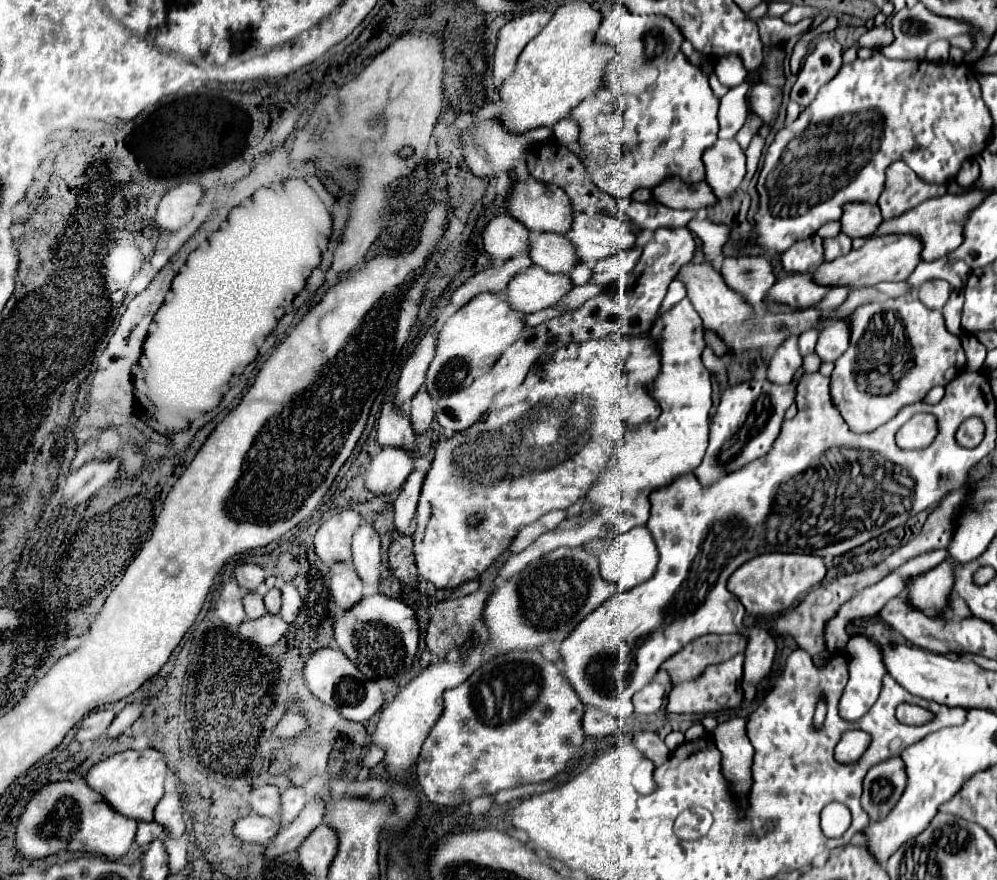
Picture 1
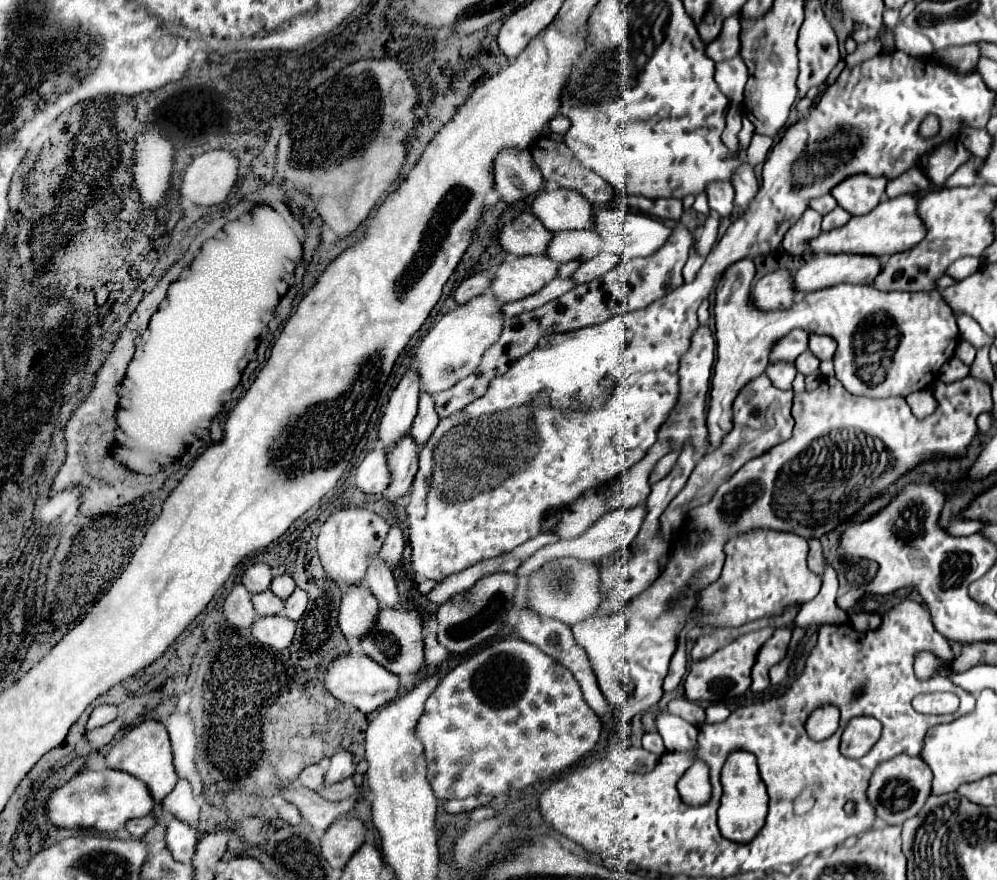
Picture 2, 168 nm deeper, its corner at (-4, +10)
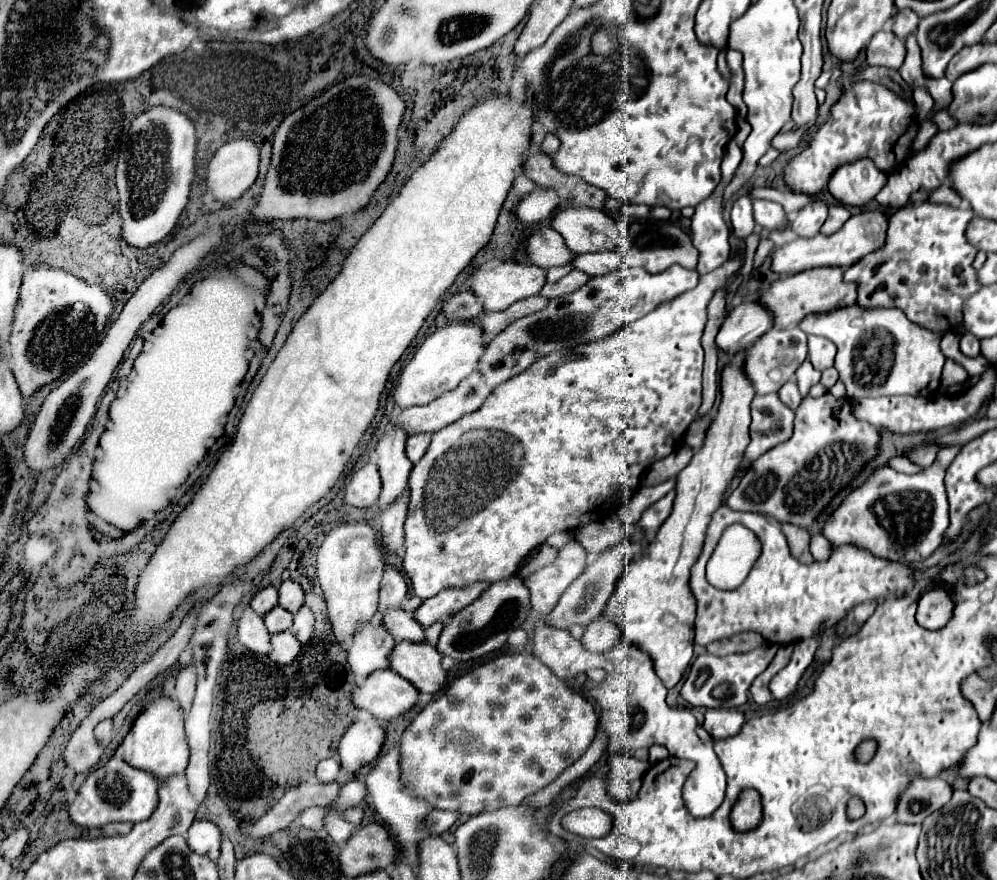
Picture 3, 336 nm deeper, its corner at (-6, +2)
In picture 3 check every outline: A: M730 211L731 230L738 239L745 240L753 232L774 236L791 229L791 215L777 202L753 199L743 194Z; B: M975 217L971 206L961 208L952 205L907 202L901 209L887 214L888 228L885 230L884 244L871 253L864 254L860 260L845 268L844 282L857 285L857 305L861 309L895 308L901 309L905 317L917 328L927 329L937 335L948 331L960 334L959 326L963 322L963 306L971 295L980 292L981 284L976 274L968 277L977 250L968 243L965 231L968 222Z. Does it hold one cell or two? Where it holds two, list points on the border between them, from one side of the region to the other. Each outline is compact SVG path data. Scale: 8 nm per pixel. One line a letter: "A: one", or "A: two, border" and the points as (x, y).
A: two, border (753, 200), (752, 214), (756, 230)
B: one

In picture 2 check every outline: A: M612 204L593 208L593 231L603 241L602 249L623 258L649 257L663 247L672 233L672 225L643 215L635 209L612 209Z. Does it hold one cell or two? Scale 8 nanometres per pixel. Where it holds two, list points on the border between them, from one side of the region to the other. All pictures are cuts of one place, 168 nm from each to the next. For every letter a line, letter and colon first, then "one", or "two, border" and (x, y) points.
A: one

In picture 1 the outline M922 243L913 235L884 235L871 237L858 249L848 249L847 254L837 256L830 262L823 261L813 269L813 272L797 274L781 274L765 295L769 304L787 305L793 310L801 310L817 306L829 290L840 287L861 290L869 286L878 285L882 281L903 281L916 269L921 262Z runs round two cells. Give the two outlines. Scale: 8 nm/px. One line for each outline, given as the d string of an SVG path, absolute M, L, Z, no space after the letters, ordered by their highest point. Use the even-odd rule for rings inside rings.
M884 235L871 237L858 249L848 249L847 254L837 256L830 262L823 261L811 272L813 282L828 290L840 287L861 290L869 286L878 285L882 281L903 281L916 269L921 262L922 243L913 235Z
M811 272L797 274L781 274L765 295L769 304L787 305L793 310L801 310L817 306L826 293L827 287L821 287L813 282Z

